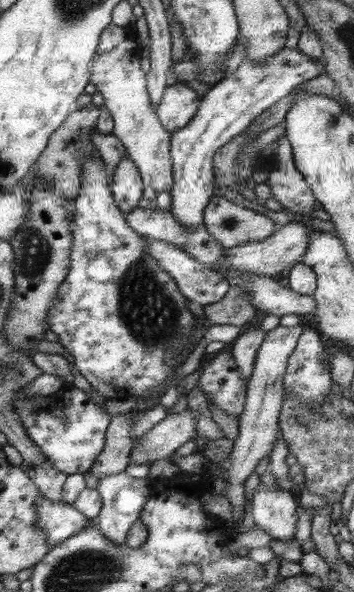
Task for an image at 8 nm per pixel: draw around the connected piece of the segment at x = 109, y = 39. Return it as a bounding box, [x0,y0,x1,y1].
[90,24,174,193]

